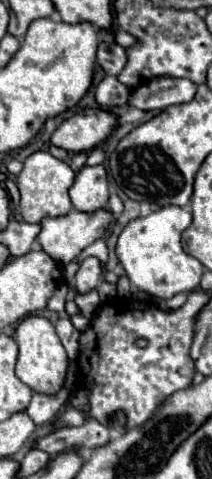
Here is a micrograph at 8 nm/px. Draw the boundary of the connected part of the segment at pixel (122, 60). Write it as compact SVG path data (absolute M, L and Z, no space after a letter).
M100 44L98 46L98 64L104 68L106 74L118 76L128 62L126 48L118 44Z

